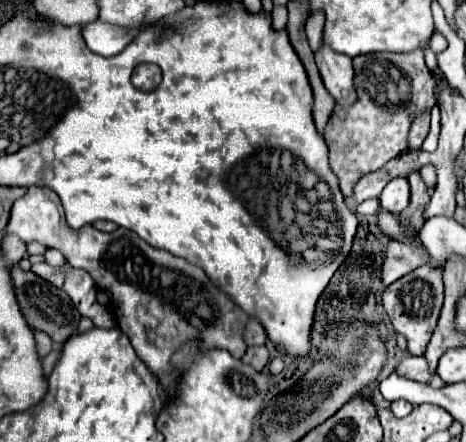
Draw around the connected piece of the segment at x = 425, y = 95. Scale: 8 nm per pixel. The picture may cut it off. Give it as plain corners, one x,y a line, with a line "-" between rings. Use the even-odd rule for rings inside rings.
411,50
405,54
391,54
391,52
377,52
377,54
363,54
353,58
355,68
355,90
357,90
357,104
355,106
335,106
331,116
331,126
325,128
325,142
329,148
329,164
331,170
339,178
339,188
343,196
349,200
355,182
373,170
379,170
383,164
387,164
391,158
403,154
407,150
407,132
411,126
411,116
419,114
427,108
435,106
435,88
437,82
433,80
429,68
425,66
423,52

